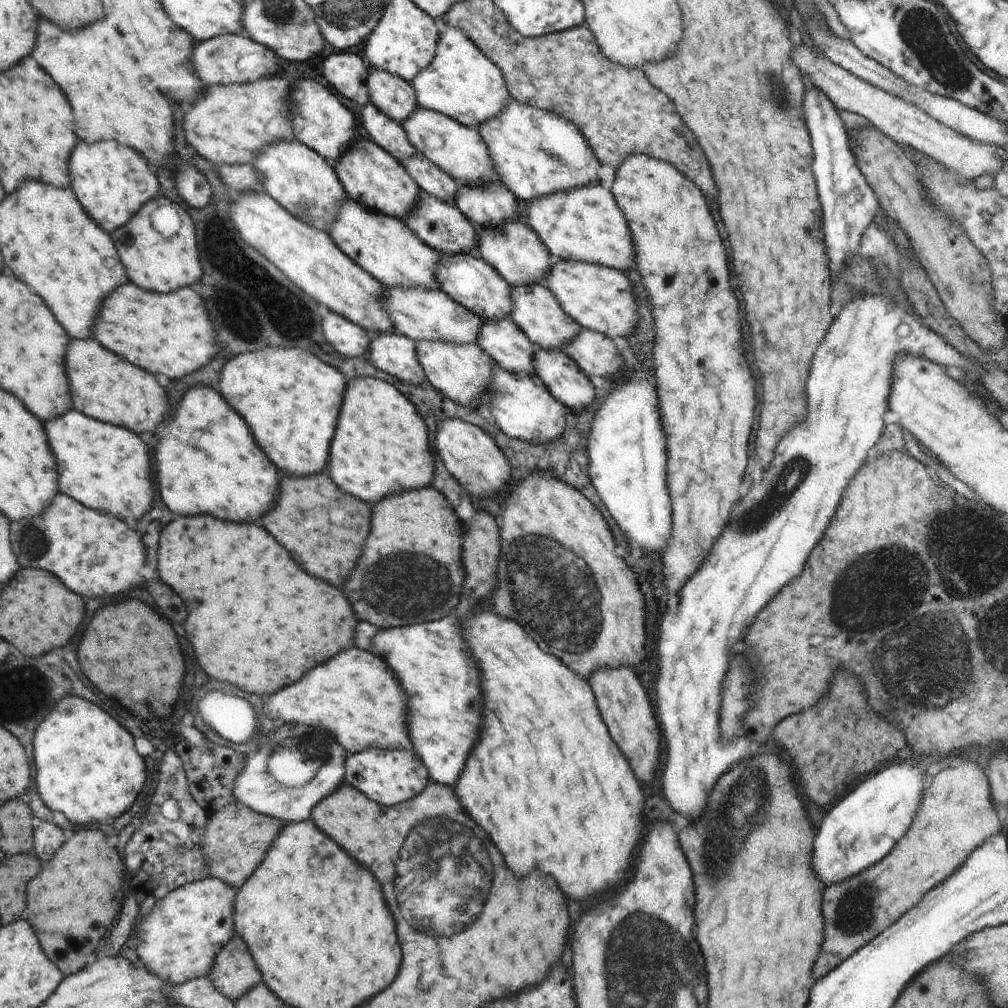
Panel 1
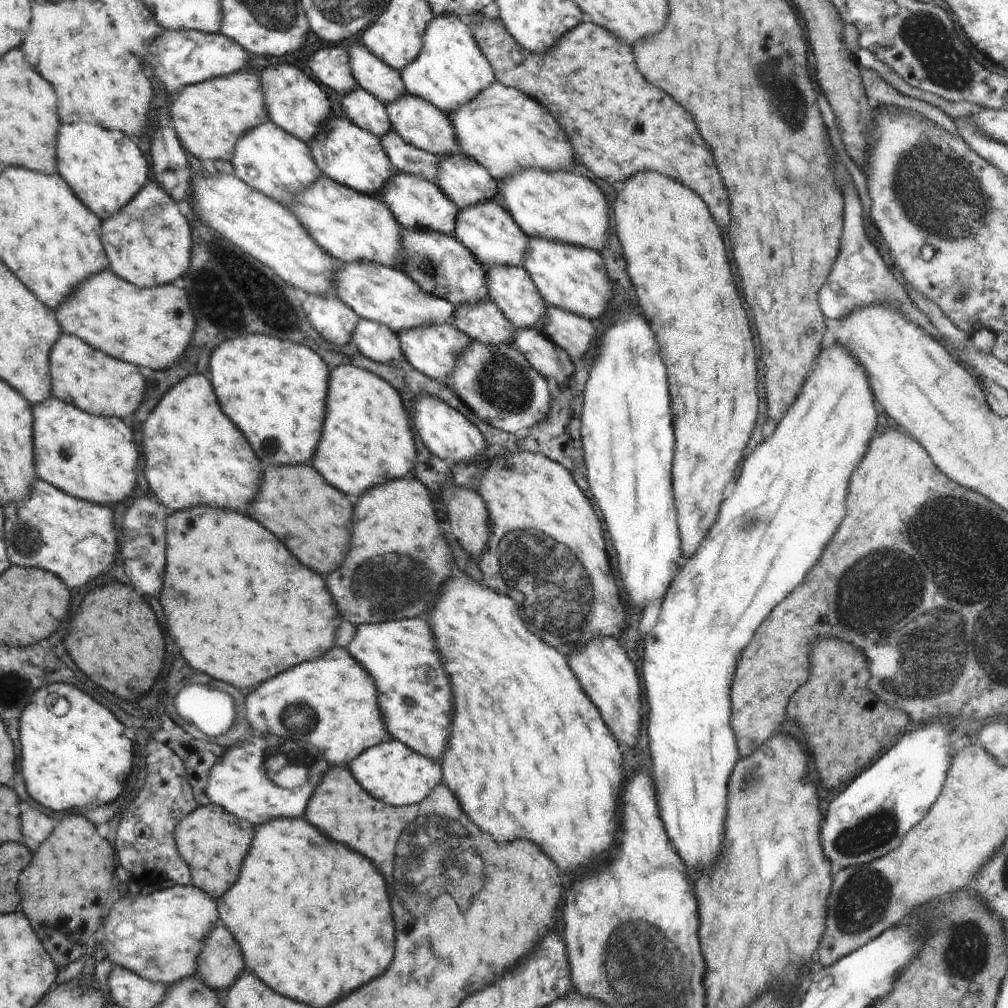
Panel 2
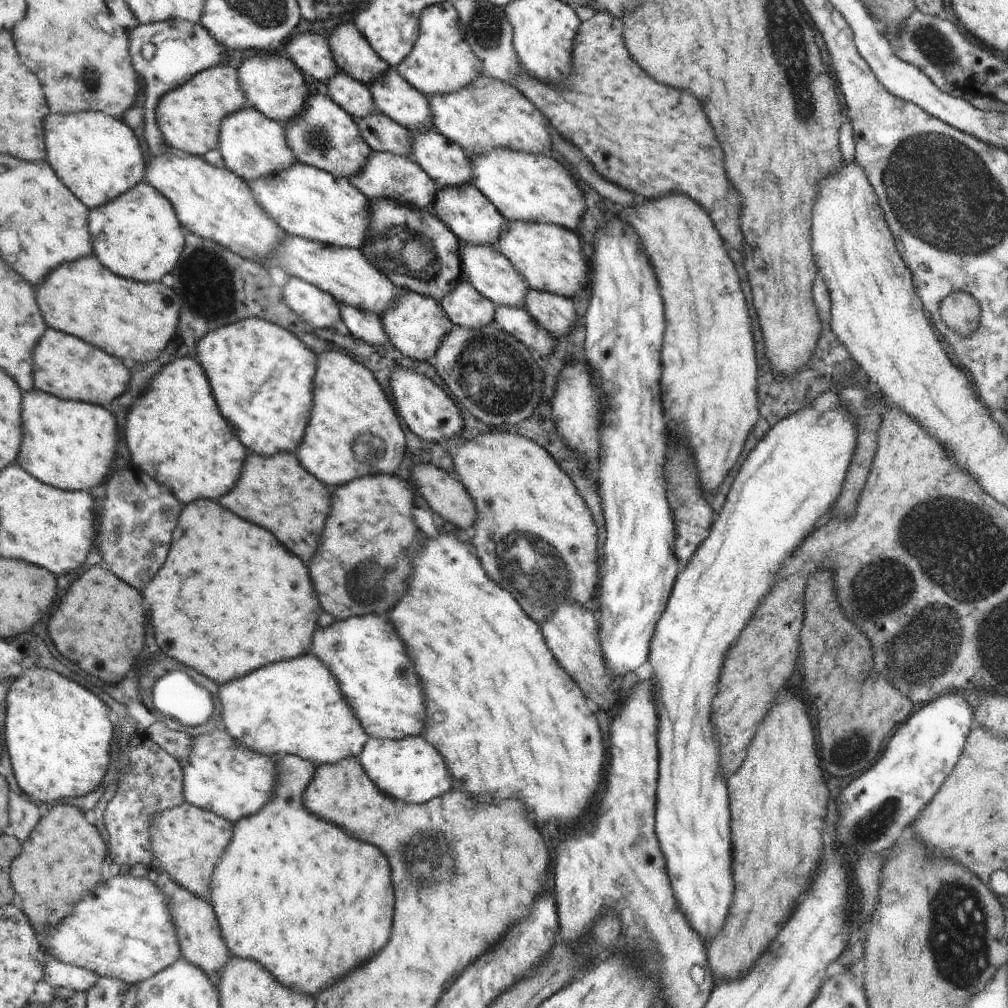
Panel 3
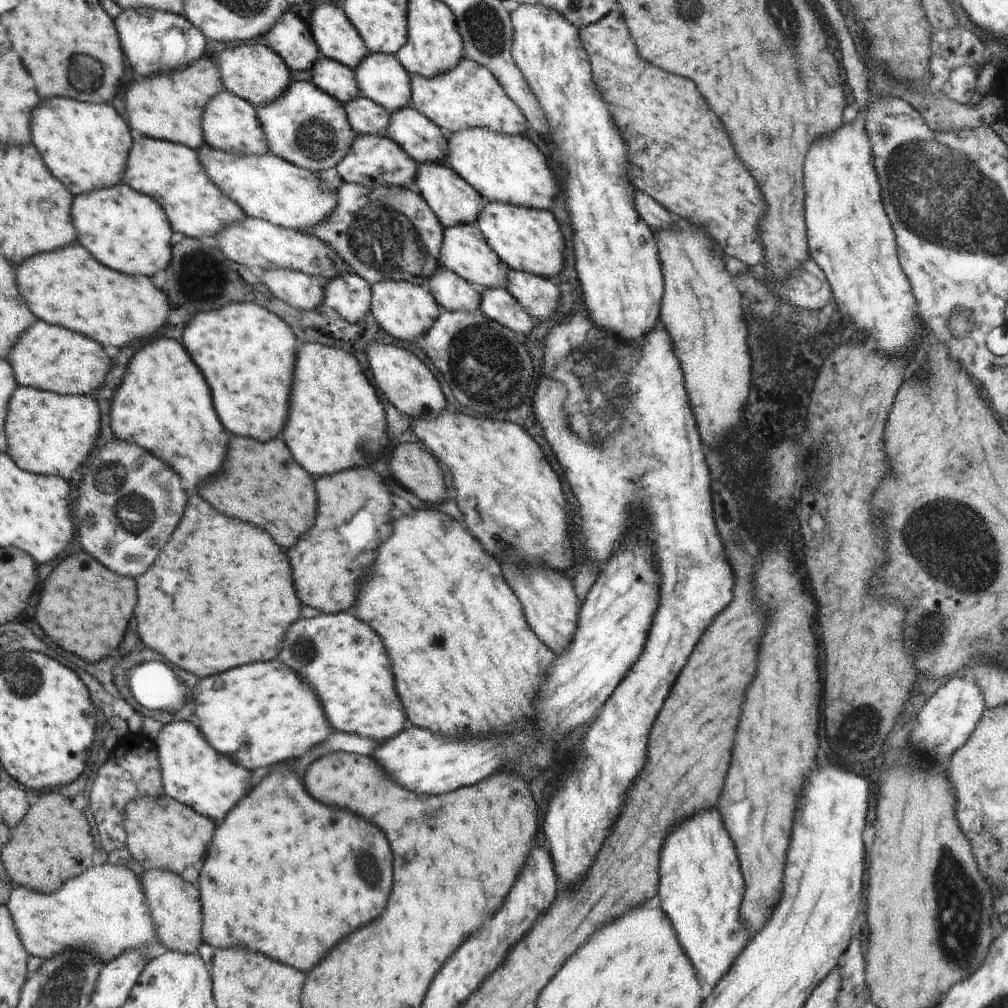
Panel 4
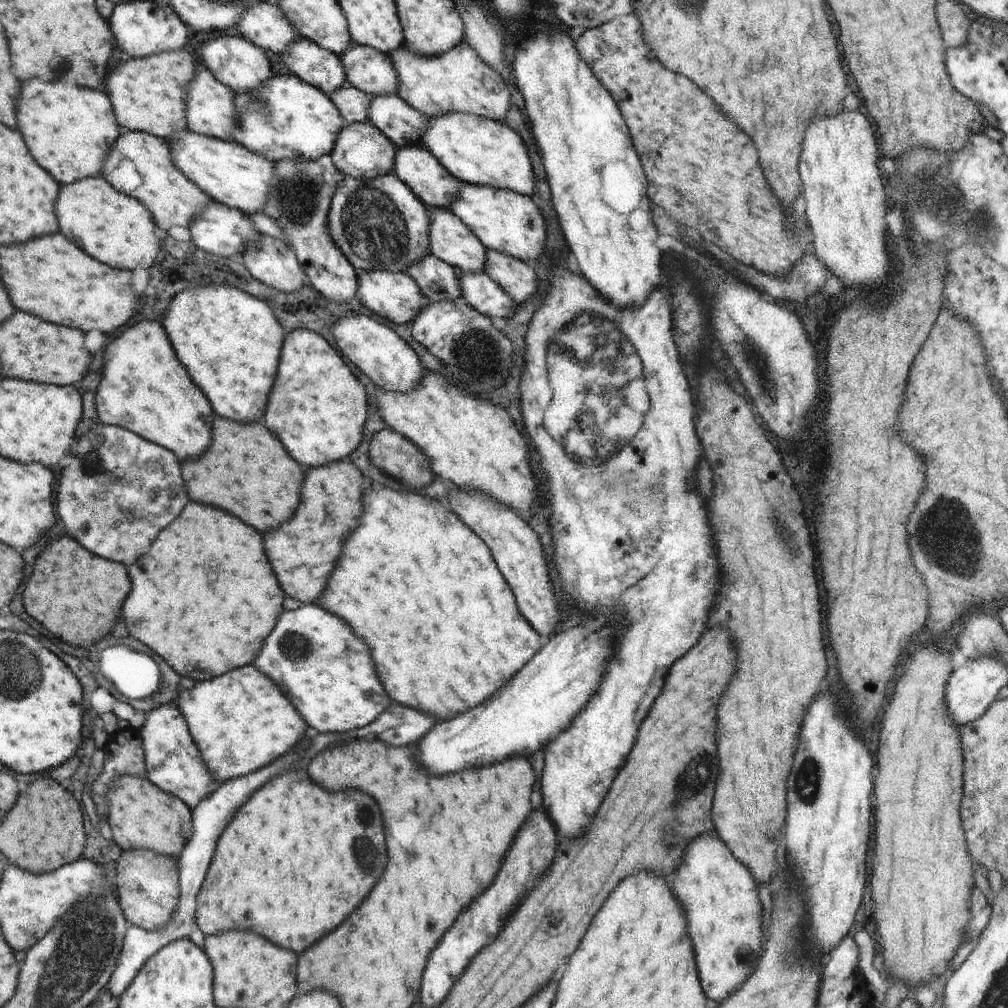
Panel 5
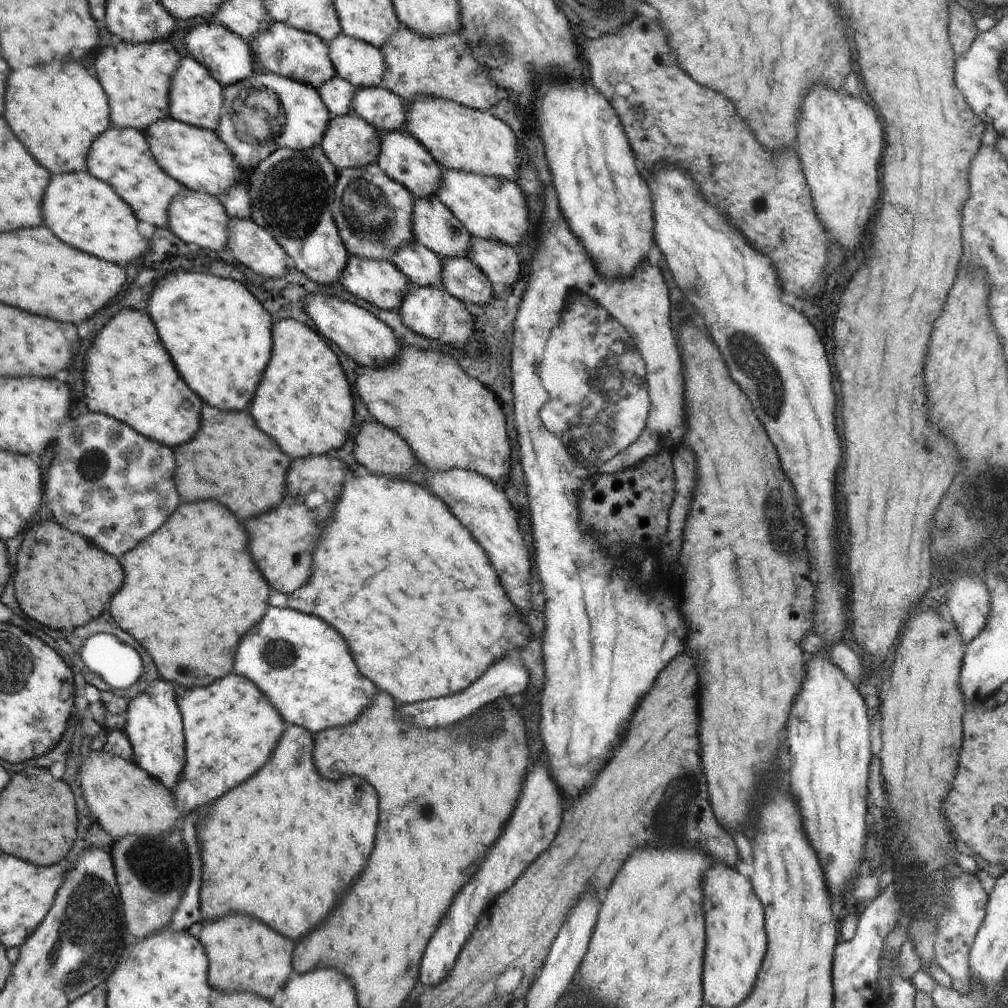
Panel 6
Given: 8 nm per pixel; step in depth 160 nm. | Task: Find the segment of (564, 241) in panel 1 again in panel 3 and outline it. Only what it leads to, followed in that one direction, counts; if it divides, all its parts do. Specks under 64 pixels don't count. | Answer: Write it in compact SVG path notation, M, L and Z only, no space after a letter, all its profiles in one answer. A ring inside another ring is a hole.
M491 149L473 160L473 180L470 182L501 212L508 221L546 223L578 231L586 219L585 191L577 187L576 181L566 168L544 155L521 153L520 151Z

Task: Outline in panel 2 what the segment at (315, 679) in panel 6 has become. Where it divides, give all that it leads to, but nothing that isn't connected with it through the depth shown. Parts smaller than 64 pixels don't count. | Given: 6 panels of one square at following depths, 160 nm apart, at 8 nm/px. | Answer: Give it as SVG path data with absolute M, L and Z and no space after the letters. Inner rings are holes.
M409 618L357 625L356 628L356 636L346 648L376 683L381 715L391 738L403 742L422 756L441 764L451 735L453 690L452 684L448 688L448 674L442 666L440 654L436 652L436 642L432 640L434 636L430 624L422 618Z

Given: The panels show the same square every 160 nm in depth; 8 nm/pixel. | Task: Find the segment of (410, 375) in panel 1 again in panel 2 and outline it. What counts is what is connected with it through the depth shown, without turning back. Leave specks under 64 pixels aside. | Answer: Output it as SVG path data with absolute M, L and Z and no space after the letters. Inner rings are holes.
M359 318L351 340L356 350L370 360L390 364L394 368L405 360L398 335L376 321Z

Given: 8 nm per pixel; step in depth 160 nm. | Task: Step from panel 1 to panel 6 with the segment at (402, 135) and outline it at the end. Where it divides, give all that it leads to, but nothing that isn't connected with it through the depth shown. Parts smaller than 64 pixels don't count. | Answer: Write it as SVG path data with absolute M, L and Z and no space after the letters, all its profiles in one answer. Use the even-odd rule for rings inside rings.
M272 21L249 46L258 54L256 61L259 70L300 81L313 86L316 91L337 74L328 54L328 45L319 36L289 27L280 21Z

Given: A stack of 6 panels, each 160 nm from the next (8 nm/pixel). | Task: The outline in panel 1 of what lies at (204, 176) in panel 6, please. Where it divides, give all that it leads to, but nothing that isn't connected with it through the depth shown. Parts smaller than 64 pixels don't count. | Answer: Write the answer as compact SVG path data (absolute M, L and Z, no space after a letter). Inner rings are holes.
M347 198L341 203L339 215L328 234L345 255L386 287L440 289L435 277L440 253L423 243L402 219L367 209L354 199Z

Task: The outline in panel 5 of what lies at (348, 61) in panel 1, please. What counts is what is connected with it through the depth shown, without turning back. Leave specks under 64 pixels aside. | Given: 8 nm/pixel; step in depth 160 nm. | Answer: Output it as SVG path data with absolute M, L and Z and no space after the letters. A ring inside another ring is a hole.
M268 2L250 7L241 16L236 27L244 38L265 51L272 50L279 56L287 52L299 35L294 32L281 8Z

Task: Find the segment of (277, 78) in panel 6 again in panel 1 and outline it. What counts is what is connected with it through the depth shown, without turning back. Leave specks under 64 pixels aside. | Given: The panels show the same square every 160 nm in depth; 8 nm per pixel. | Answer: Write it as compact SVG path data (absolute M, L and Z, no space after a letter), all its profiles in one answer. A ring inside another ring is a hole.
M359 135L332 164L348 198L363 204L367 209L406 219L421 197L419 186L399 160L374 141L362 139Z

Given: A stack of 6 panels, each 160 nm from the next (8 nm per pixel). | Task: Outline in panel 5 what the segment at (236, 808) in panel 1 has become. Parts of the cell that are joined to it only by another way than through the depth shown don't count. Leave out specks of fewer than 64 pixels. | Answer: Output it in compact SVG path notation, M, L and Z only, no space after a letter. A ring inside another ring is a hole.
M124 775L117 779L108 791L109 811L106 822L109 823L115 843L123 851L146 849L176 859L182 855L187 840L193 831L191 808L188 808L177 796L164 792L144 777Z

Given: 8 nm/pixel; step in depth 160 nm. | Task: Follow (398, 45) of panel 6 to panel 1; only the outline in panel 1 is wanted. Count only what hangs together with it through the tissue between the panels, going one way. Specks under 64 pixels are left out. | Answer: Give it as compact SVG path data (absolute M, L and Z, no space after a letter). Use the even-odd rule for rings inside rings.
M514 98L504 110L477 128L489 148L490 159L500 182L512 191L522 204L557 192L601 184L599 160L577 126L564 118L525 105Z

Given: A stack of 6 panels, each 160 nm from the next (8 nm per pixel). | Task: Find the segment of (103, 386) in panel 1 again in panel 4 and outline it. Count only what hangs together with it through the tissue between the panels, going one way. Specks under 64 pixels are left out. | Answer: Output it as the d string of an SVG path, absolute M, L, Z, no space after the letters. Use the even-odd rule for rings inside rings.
M38 319L11 348L6 360L14 369L19 385L50 391L60 395L83 395L104 386L110 372L110 358L99 341L74 334L73 330Z

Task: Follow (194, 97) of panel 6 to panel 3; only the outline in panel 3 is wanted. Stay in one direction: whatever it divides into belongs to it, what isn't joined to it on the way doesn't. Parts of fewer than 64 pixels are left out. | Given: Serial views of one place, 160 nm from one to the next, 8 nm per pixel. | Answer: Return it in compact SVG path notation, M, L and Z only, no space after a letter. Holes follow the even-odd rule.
M252 106L240 109L223 120L219 130L219 153L226 168L246 182L269 177L298 163L297 156L286 143L285 128Z

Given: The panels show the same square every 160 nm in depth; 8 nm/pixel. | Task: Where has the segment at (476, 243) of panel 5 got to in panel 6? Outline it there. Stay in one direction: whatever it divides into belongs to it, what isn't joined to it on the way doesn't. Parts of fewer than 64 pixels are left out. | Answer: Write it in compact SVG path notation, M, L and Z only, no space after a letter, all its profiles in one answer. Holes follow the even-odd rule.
M436 194L426 198L415 197L413 206L414 240L435 252L443 260L452 257L466 257L472 246L472 235L466 227L442 204Z

